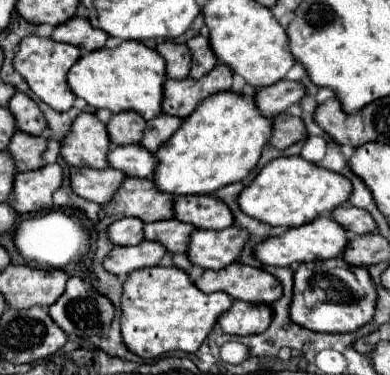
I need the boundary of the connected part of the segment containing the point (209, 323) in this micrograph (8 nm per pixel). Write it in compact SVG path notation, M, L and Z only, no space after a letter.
M146 267L130 273L122 295L122 337L130 351L144 359L158 359L164 353L196 353L222 313L234 299L228 293L202 293L186 271L178 267Z

